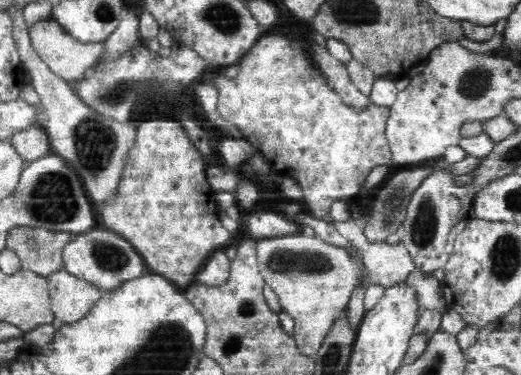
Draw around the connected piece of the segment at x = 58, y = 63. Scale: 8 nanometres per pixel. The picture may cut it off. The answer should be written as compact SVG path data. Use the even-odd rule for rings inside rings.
M47 18L44 21L36 22L29 28L30 39L37 52L37 55L44 60L49 69L64 80L75 82L77 79L82 79L91 72L102 55L105 55L105 43L84 43L75 39L63 26L52 18Z

